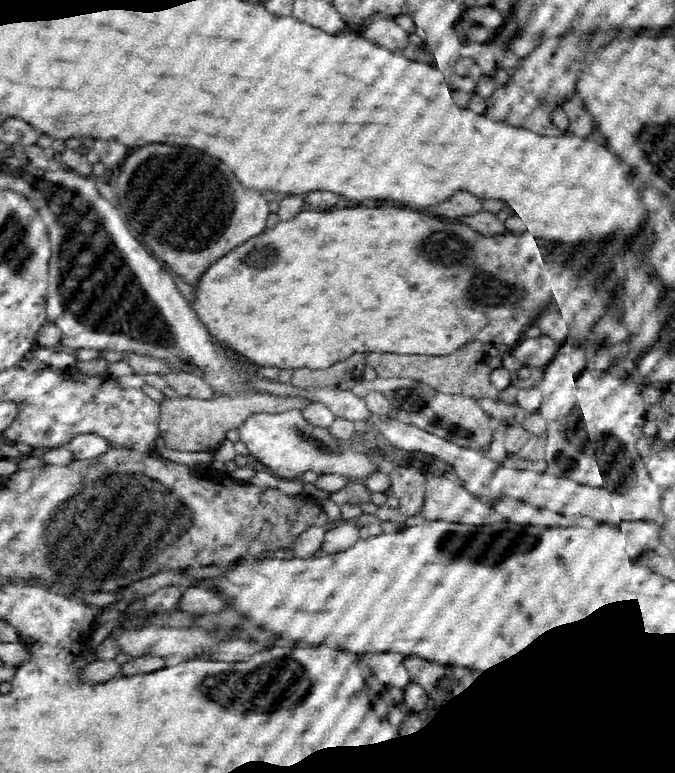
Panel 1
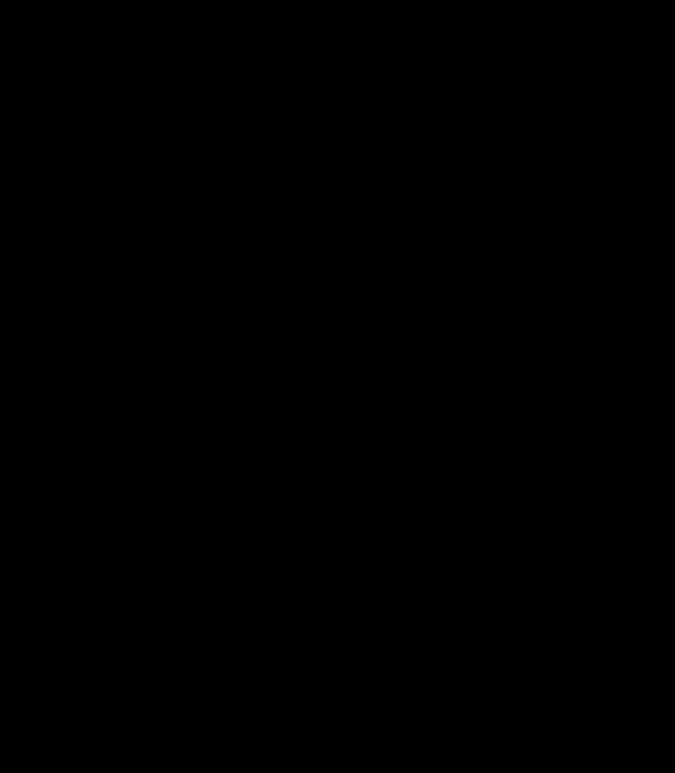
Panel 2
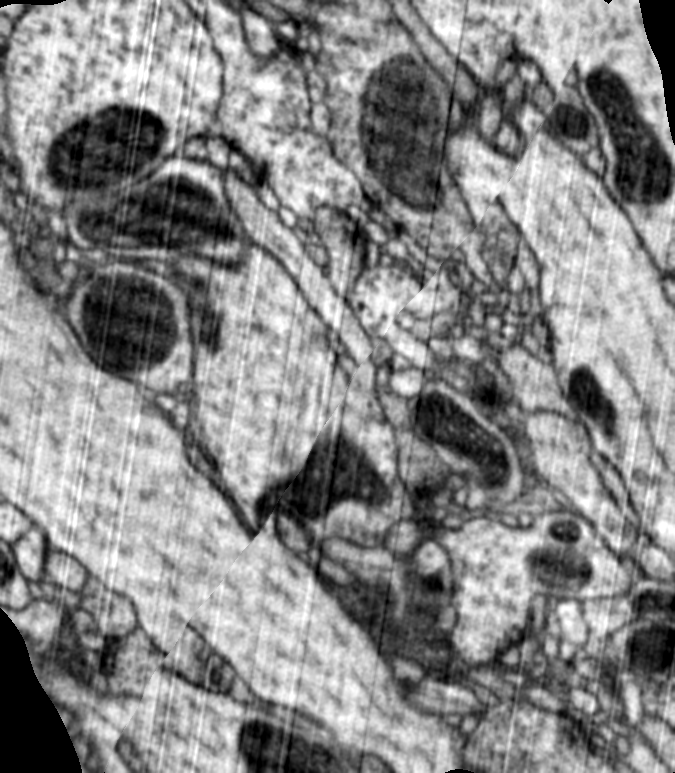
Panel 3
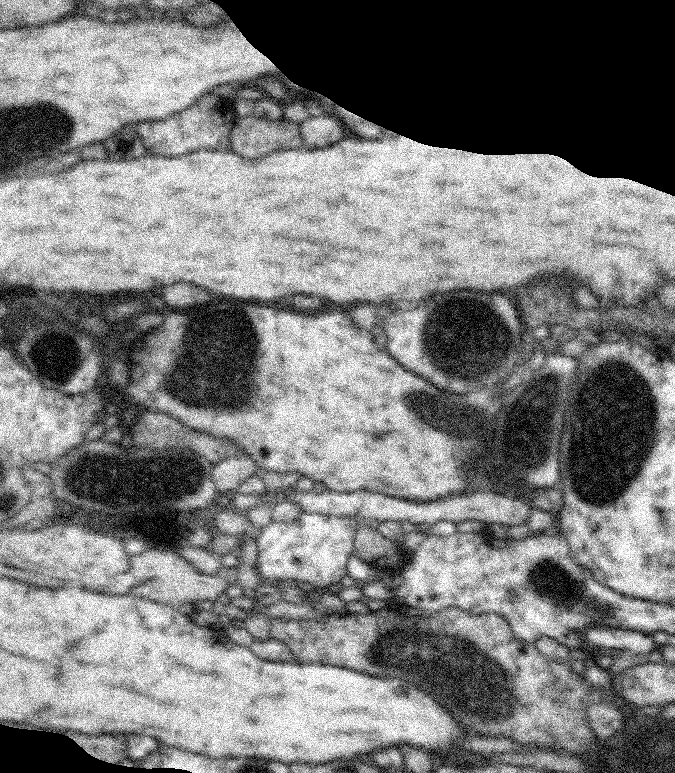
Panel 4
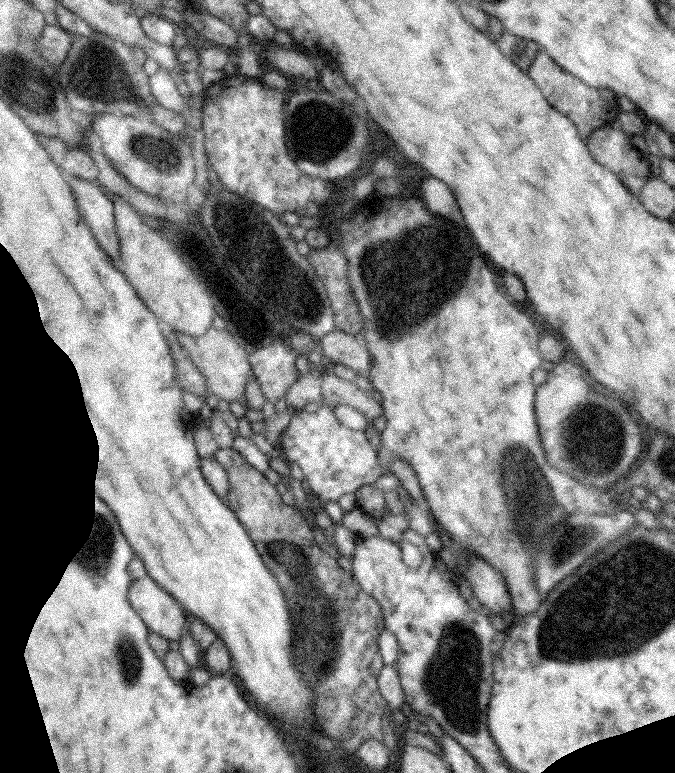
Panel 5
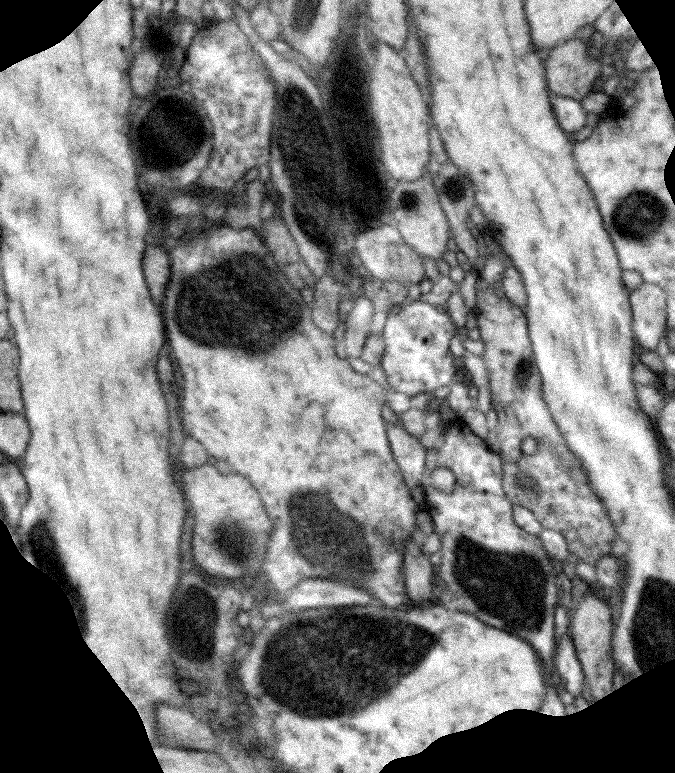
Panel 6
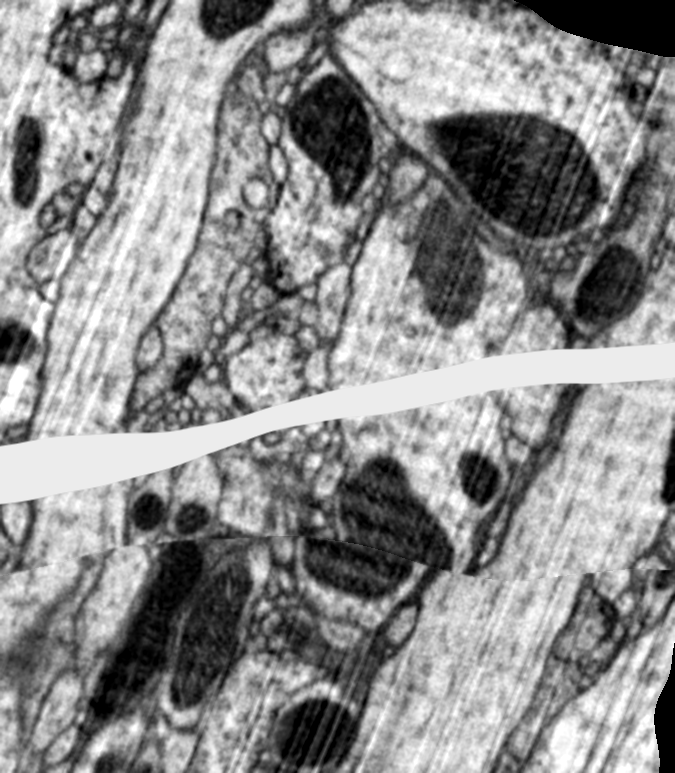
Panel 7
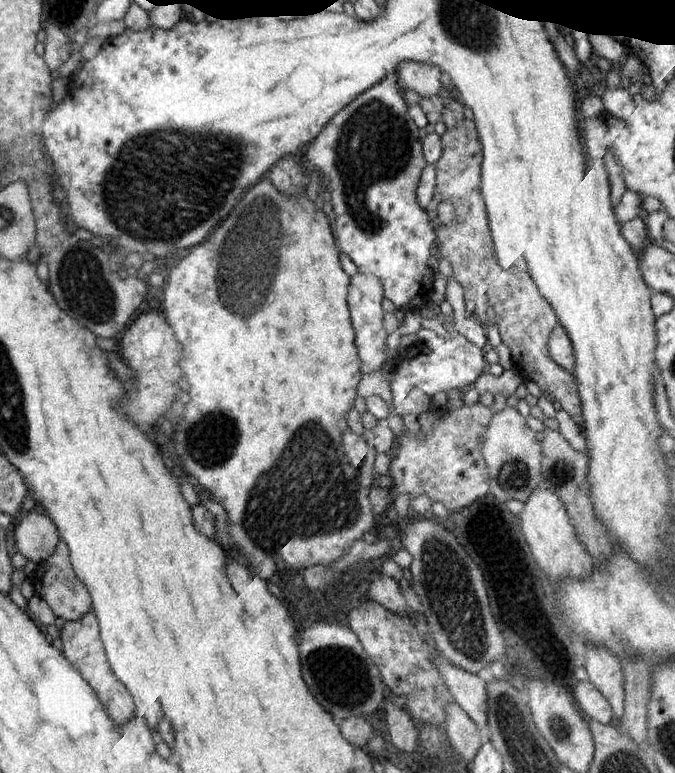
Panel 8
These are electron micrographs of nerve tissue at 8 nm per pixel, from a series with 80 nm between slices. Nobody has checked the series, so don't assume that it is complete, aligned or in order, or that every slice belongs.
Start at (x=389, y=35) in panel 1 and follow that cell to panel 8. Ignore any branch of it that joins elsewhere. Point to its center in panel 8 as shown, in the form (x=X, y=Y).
(x=37, y=539)

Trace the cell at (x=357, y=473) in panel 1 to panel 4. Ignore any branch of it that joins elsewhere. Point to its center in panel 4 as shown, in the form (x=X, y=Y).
(x=313, y=549)

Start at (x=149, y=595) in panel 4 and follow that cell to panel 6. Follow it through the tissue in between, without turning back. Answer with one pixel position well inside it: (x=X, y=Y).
(x=415, y=209)

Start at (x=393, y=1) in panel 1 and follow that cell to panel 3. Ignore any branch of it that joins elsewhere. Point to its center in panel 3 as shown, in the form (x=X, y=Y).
(x=31, y=551)

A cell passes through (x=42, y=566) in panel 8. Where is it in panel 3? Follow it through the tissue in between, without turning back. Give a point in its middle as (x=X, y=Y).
(x=114, y=616)

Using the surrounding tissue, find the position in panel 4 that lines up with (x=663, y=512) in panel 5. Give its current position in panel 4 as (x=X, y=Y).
(x=570, y=329)

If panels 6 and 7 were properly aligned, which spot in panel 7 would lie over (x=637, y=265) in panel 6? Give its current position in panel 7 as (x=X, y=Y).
(x=38, y=296)

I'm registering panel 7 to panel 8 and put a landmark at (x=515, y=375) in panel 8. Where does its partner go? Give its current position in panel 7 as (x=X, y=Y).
(x=194, y=378)

